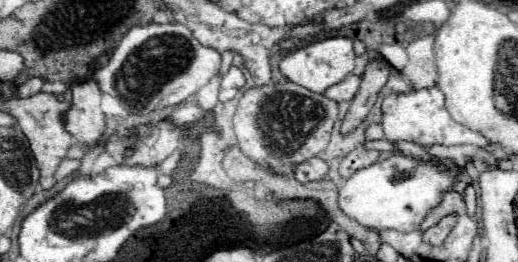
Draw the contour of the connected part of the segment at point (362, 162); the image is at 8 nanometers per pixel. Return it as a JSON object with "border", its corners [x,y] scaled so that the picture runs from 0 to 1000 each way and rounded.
{"border":[[[685,569],[678,576],[674,592],[662,599],[658,615],[658,637],[654,637],[654,660],[658,676],[678,676],[689,645],[701,645],[701,637],[712,637],[720,630],[724,615],[732,607],[732,576],[708,576],[708,569]]]}

